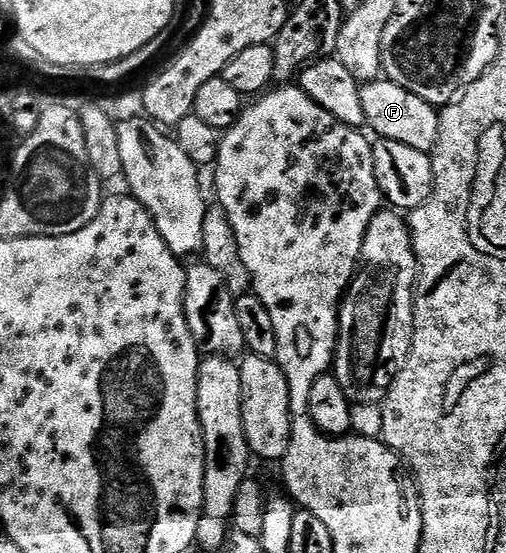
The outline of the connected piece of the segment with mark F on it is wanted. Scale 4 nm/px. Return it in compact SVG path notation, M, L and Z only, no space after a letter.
M387 79L363 82L360 98L367 128L372 128L377 138L394 139L398 143L406 143L406 147L414 147L418 151L431 154L440 134L437 106L418 99L418 95L406 91L406 87L398 87L398 83Z

